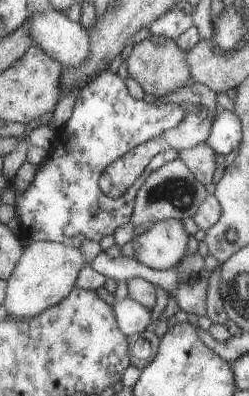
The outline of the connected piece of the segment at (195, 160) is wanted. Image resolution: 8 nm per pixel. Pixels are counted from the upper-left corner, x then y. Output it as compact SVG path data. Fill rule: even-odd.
M198 143L197 146L190 147L186 151L178 151L177 158L186 165L198 183L206 185L211 183L214 169L216 169L214 153L206 143Z

